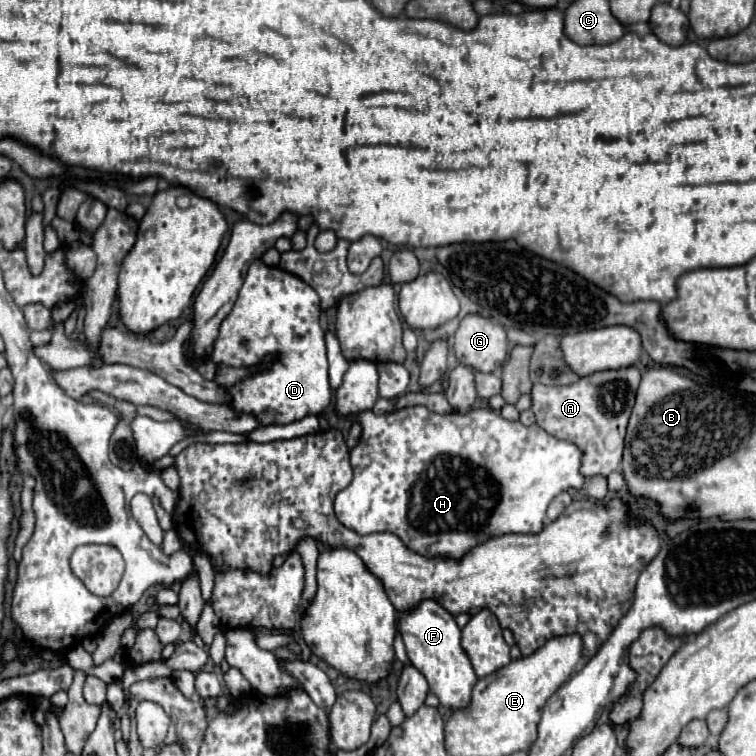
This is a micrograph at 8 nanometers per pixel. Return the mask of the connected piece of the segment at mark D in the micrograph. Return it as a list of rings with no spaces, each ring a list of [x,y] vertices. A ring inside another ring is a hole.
[[[261,259],[251,263],[247,277],[243,281],[243,287],[239,291],[239,297],[231,309],[231,313],[223,319],[219,327],[219,337],[213,343],[213,349],[207,353],[203,361],[191,361],[193,367],[205,377],[215,381],[217,371],[221,365],[225,367],[237,367],[237,369],[251,369],[251,373],[241,379],[239,383],[231,387],[223,387],[227,395],[231,395],[231,407],[233,411],[243,411],[247,415],[255,415],[259,419],[259,425],[287,425],[293,421],[299,421],[307,415],[319,415],[329,403],[331,403],[331,385],[327,375],[327,353],[325,353],[325,335],[319,323],[321,317],[321,305],[319,295],[313,287],[309,287],[305,281],[301,281],[297,275],[291,275],[279,267],[265,265]],[[265,357],[275,357],[269,367],[261,367]]]

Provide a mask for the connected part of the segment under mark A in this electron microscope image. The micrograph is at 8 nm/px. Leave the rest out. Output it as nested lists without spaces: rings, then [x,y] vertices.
[[[633,365],[615,371],[599,371],[563,387],[533,385],[531,411],[537,417],[537,425],[549,435],[573,443],[583,451],[579,469],[583,477],[607,477],[609,473],[619,469],[625,429],[635,403],[639,379],[641,373]]]

